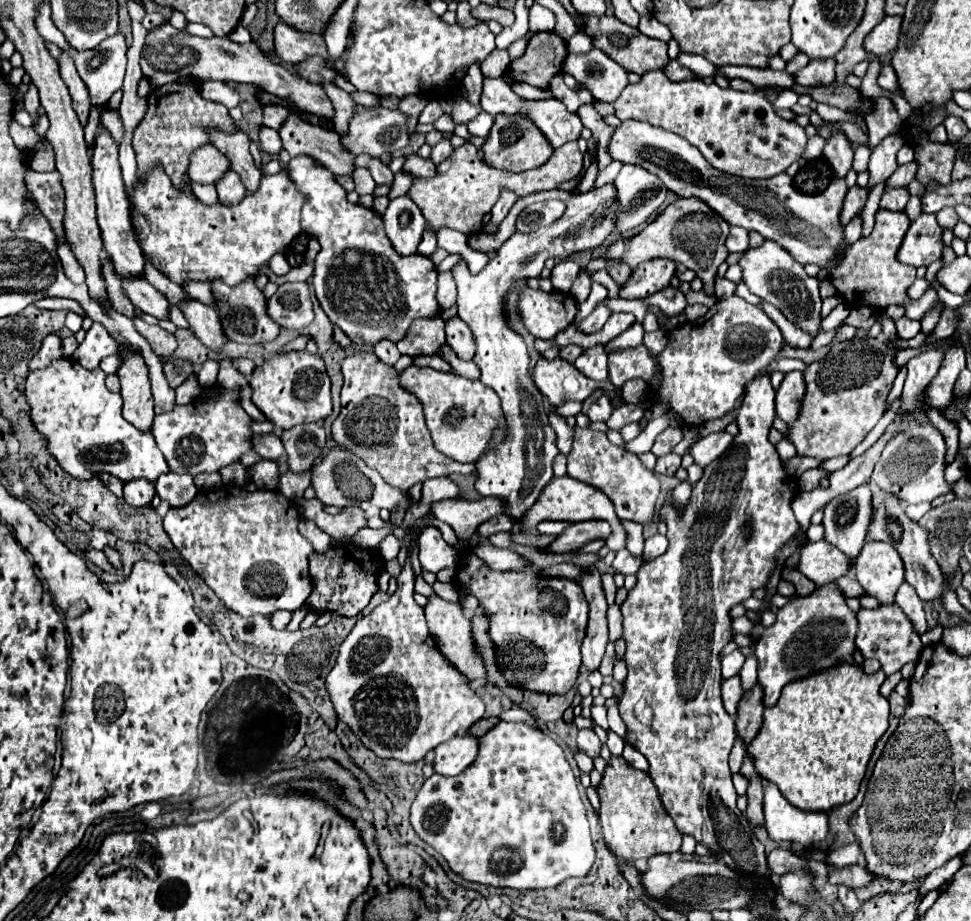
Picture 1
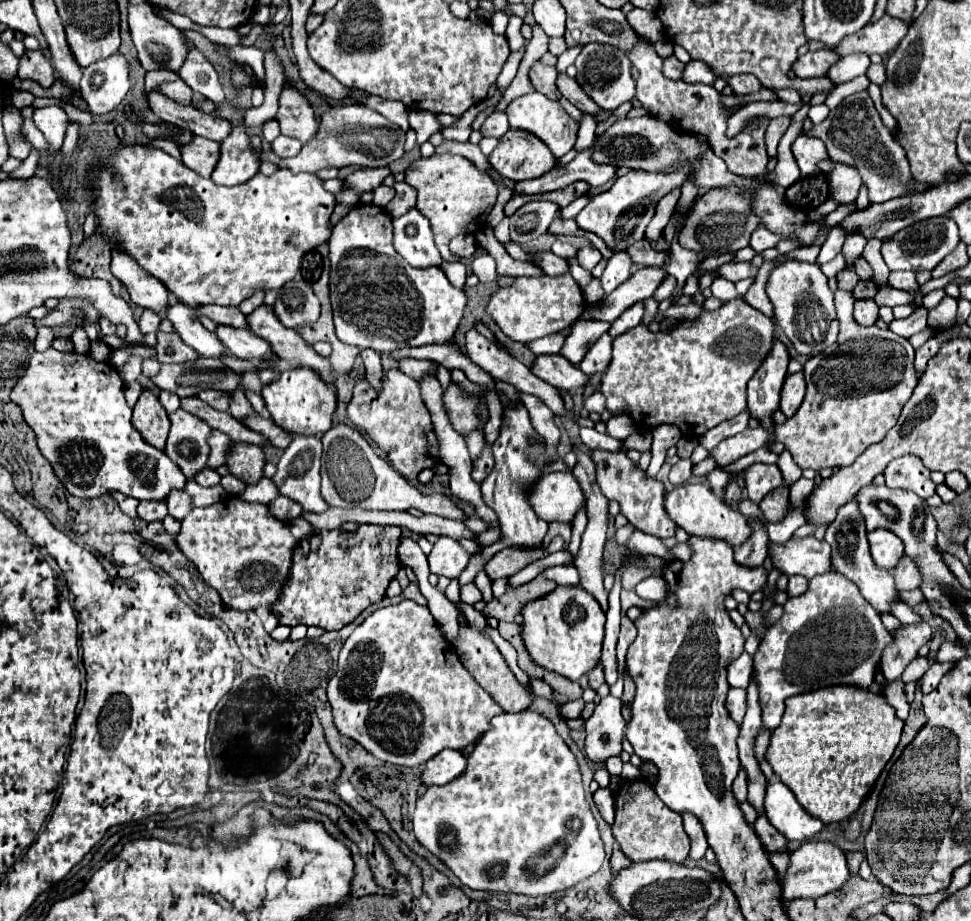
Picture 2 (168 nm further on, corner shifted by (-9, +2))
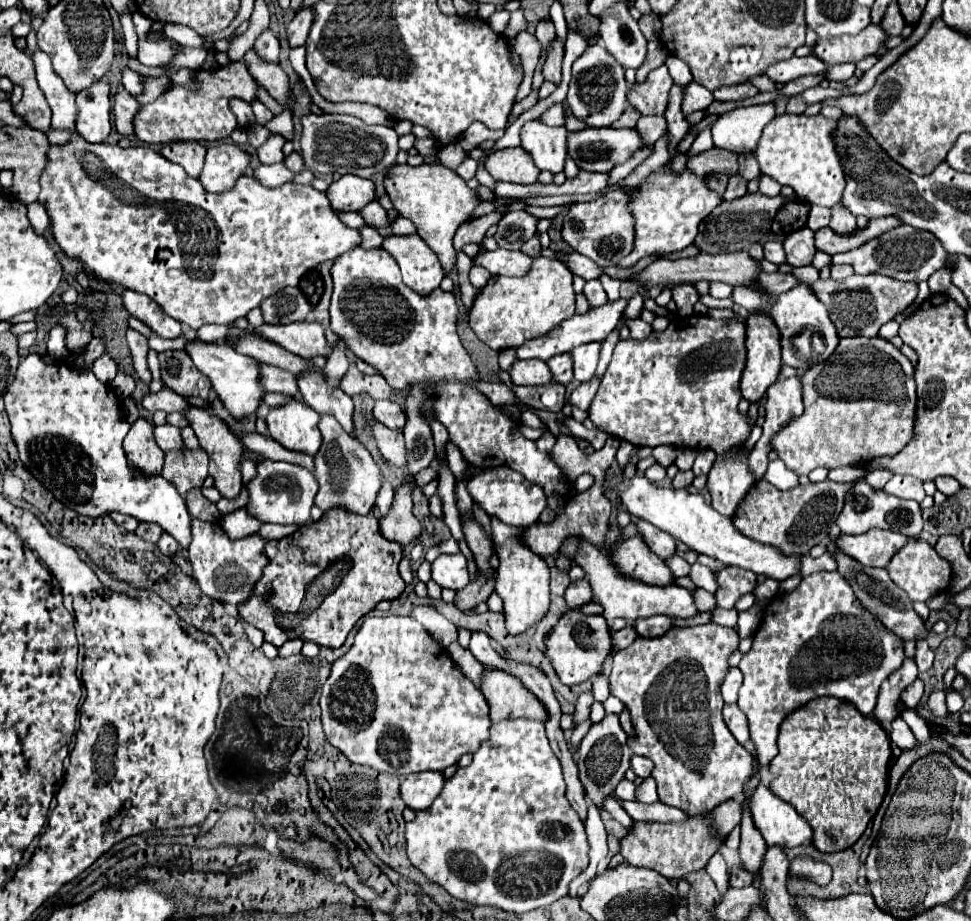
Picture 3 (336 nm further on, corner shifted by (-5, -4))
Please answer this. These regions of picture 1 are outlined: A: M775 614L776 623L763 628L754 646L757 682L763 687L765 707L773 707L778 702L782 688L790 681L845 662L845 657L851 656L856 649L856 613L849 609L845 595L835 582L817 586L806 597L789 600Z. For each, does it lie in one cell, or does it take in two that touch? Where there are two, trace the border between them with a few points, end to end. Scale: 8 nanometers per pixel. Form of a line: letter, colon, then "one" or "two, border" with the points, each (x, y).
A: one

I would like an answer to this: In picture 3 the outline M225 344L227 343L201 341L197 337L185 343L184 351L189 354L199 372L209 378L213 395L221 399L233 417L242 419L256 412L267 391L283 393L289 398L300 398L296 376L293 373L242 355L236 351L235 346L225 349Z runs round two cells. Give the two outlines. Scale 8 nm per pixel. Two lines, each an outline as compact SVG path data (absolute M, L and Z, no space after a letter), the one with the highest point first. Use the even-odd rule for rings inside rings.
M199 337L185 343L184 351L189 354L193 364L202 375L209 378L212 393L221 399L221 402L231 415L242 419L252 415L259 407L259 403L266 393L260 382L260 370L250 356L242 355L236 351L235 346L225 349L225 342L201 341Z
M252 358L260 370L260 382L266 392L283 393L289 398L300 398L296 376L286 369L280 369L273 365L262 364L256 358Z

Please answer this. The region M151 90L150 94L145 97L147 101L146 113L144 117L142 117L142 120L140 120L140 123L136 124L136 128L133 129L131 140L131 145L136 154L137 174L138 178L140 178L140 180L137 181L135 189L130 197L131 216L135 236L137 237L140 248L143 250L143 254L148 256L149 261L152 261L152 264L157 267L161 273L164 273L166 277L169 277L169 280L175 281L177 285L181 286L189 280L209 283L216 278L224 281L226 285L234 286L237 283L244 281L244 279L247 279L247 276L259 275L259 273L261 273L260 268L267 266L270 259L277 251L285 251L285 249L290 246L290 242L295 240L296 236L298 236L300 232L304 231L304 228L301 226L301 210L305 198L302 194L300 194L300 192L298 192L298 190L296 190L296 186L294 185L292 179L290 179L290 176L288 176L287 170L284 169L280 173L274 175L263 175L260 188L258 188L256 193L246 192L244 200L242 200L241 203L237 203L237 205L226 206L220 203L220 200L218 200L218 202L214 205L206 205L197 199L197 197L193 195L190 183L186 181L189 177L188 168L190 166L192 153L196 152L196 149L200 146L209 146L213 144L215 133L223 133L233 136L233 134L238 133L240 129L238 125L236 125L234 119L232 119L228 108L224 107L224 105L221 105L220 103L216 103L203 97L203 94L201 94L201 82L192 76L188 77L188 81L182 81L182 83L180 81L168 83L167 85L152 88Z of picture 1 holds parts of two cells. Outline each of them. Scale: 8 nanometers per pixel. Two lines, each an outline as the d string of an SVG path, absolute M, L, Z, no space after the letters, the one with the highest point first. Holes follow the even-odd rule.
M192 76L188 77L188 81L168 83L151 90L145 97L146 113L132 133L131 145L136 154L138 178L145 179L153 169L159 167L164 169L175 189L193 195L192 187L186 181L192 153L200 146L213 144L215 133L233 136L240 129L228 108L203 97L201 82Z
M159 167L153 169L145 179L137 181L130 197L132 223L143 254L169 280L181 286L189 280L209 283L216 278L234 286L247 279L247 276L259 275L260 268L267 266L277 251L285 251L290 242L304 231L301 226L304 200L286 169L274 175L263 175L256 193L246 192L244 200L234 206L226 206L220 200L214 205L206 205L195 195L184 194L172 186L171 179Z

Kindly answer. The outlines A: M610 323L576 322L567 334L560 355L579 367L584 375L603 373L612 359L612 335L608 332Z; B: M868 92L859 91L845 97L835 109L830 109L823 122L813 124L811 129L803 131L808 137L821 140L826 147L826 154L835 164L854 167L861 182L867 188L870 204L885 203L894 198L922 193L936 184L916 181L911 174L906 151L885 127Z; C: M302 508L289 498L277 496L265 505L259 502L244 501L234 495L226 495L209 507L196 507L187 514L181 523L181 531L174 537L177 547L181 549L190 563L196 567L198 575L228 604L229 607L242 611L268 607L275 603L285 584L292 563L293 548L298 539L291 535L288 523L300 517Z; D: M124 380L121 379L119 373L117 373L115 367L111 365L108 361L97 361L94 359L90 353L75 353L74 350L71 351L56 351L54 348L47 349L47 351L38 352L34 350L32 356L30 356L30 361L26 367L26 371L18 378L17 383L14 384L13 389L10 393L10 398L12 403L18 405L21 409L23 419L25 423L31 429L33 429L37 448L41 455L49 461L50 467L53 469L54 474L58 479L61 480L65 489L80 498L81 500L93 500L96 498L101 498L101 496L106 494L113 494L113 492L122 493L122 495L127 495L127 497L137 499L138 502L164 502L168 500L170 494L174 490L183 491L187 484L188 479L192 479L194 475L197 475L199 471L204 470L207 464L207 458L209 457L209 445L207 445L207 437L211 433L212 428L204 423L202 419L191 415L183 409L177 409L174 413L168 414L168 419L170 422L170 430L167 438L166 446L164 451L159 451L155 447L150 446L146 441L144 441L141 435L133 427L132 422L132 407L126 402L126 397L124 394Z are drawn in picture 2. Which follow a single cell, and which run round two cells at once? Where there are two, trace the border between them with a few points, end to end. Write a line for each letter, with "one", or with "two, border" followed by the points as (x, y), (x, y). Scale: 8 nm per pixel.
A: two, border (607, 332), (586, 351), (580, 360), (579, 366)
B: one
C: two, border (267, 505), (266, 507), (270, 514), (287, 524)
D: two, border (164, 451), (176, 465), (188, 478)

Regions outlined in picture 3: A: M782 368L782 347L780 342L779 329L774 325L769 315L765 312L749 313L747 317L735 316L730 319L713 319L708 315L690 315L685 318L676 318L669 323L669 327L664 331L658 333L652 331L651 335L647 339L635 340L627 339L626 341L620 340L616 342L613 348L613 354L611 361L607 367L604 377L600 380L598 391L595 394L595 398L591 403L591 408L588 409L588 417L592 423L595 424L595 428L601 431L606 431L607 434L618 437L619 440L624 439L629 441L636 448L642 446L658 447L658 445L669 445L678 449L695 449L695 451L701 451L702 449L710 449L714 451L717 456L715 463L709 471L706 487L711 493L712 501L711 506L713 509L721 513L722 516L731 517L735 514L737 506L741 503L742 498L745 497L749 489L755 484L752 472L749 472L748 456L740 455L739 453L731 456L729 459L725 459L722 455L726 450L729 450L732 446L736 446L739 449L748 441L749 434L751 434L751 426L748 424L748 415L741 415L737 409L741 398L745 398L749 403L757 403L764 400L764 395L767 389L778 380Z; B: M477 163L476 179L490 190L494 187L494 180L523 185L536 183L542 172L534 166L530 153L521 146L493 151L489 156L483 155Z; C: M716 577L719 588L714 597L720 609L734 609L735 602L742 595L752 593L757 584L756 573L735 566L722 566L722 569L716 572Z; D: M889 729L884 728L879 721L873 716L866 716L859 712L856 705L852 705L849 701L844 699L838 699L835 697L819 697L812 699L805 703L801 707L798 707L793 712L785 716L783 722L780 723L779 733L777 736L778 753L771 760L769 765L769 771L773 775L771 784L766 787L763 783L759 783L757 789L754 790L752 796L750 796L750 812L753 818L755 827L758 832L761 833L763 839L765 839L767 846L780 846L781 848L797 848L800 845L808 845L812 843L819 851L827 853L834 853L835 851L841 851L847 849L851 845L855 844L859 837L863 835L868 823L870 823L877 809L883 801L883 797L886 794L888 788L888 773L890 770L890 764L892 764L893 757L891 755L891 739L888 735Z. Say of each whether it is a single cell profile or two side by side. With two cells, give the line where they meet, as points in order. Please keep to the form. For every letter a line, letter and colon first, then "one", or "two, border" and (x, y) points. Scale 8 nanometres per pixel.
A: two, border (745, 318), (746, 356), (744, 370), (739, 380), (739, 389), (742, 396)
B: two, border (487, 156), (484, 160), (484, 169), (494, 179)
C: one
D: two, border (768, 786), (774, 794), (785, 800), (808, 824), (812, 831), (811, 842)

